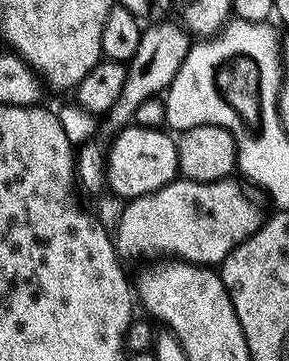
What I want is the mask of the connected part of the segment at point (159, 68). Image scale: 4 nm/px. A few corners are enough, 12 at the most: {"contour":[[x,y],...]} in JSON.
{"contour":[[177,22],[143,30],[122,91],[101,120],[117,135],[163,94],[188,54]]}

